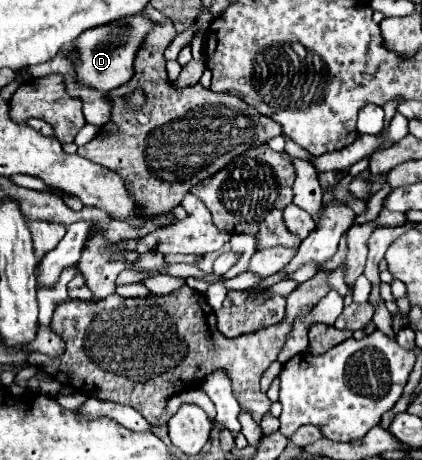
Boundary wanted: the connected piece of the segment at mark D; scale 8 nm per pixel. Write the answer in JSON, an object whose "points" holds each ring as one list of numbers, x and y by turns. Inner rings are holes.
{"points":[[130,16,118,20,116,24,106,24,104,28,92,28,92,32,78,36,72,46,72,50,80,56,80,64,74,64,78,82,108,92,124,84,124,80,130,80,132,60,136,56,136,48,140,48,140,40,144,40,144,32,148,32,148,20,144,20,144,16]]}

